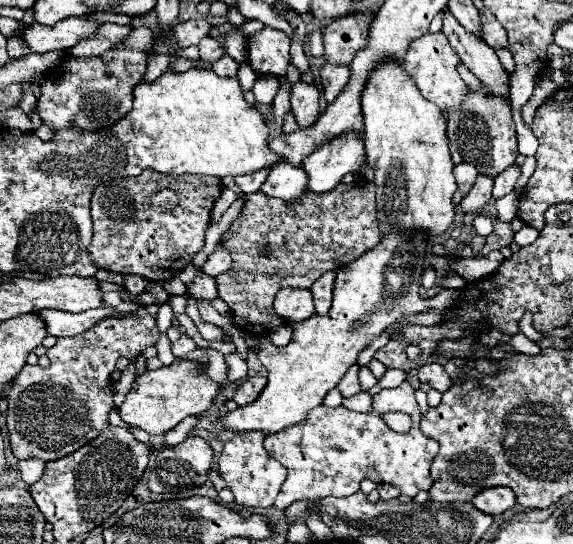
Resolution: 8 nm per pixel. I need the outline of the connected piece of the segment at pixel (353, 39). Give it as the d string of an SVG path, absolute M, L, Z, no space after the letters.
M372 10L344 16L332 20L322 34L324 42L324 60L330 64L344 64L348 66L358 50L368 42L368 28L370 28Z

